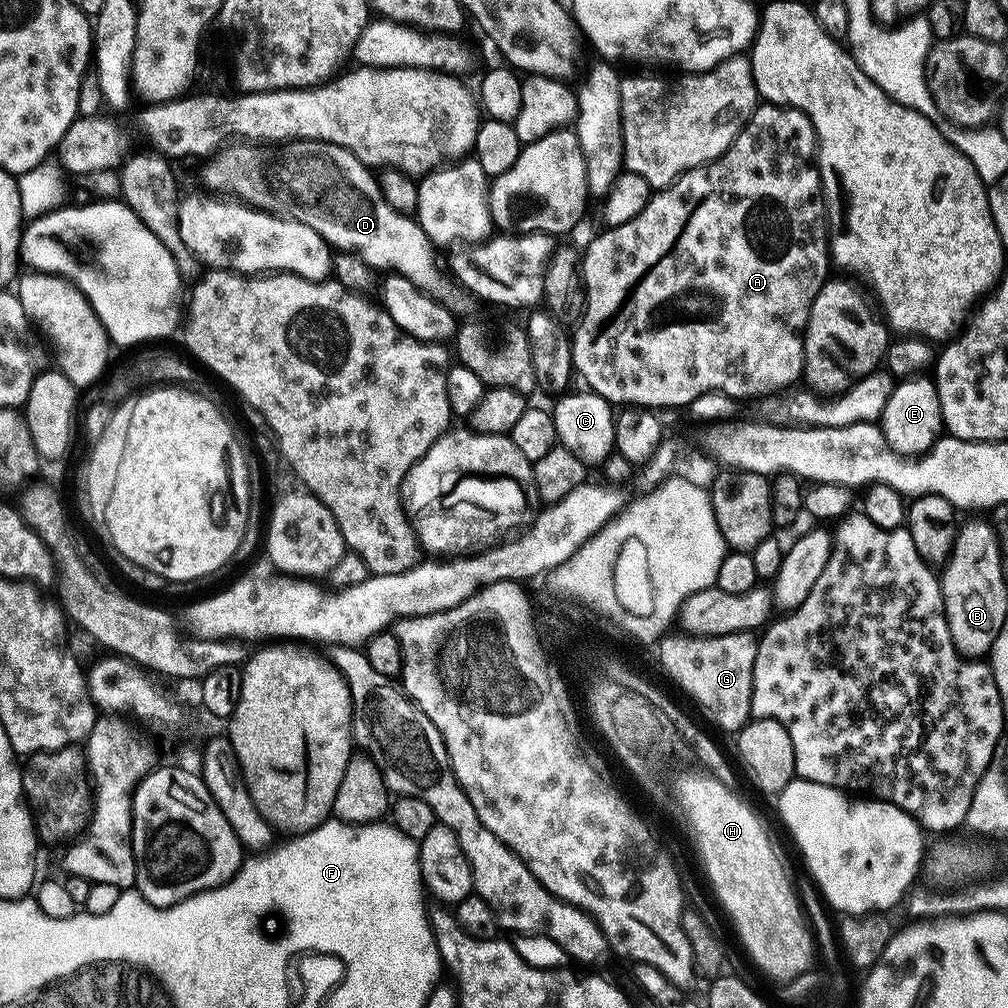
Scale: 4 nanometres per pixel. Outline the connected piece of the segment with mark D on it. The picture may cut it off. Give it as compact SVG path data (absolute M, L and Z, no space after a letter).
M289 140L283 145L284 164L276 168L275 188L268 177L268 163L271 162L272 156L264 149L267 147L257 146L252 142L237 144L240 144L237 148L221 147L208 160L213 159L204 172L204 180L213 188L213 193L229 192L232 195L229 197L257 210L267 210L310 226L310 230L318 233L333 249L361 256L374 270L388 268L384 270L404 276L415 288L427 292L433 300L441 301L453 314L461 314L460 312L466 311L474 303L473 297L467 291L456 292L457 285L454 280L452 285L451 278L440 273L440 268L436 265L437 249L422 230L422 226L413 217L398 214L388 205L386 198L380 193L379 179L370 171L369 165L363 164L353 152L325 140Z

